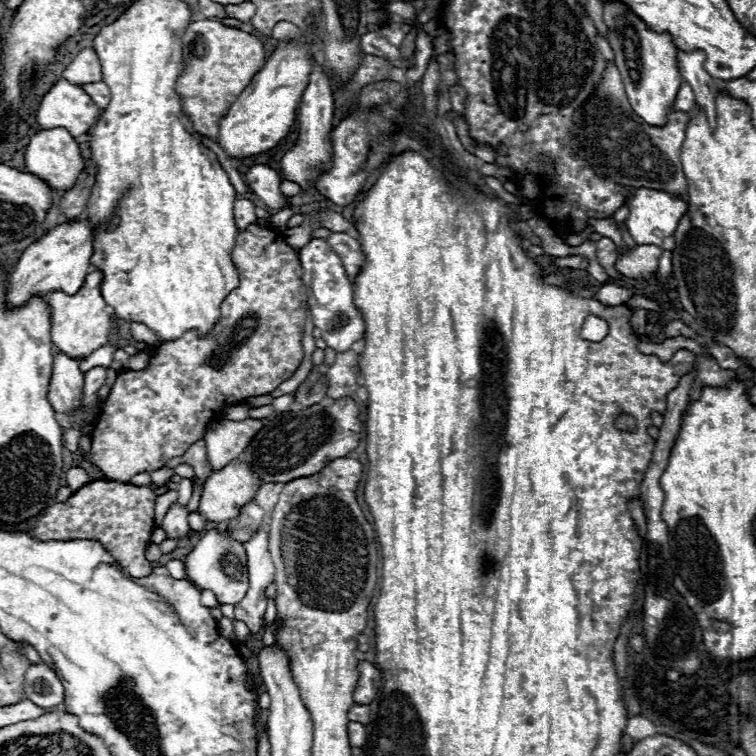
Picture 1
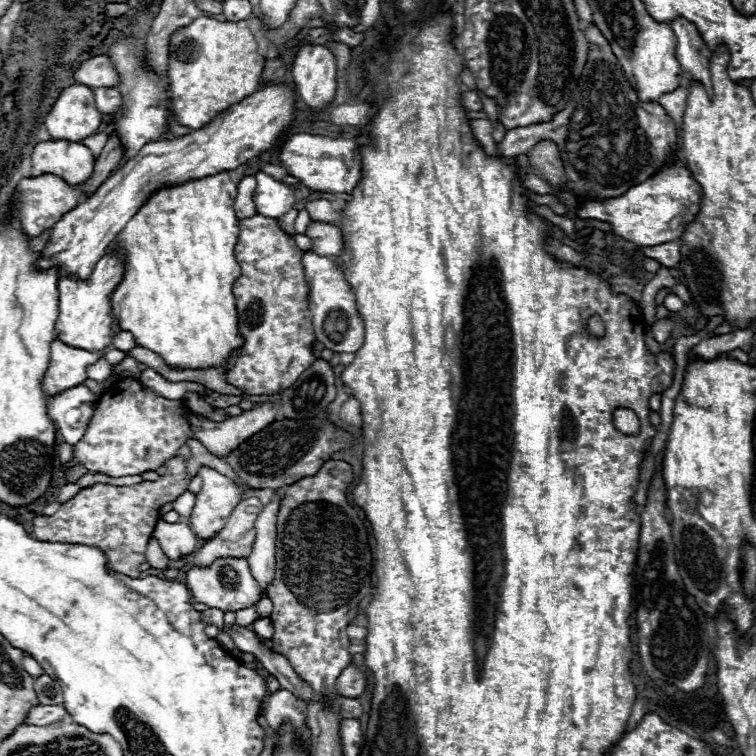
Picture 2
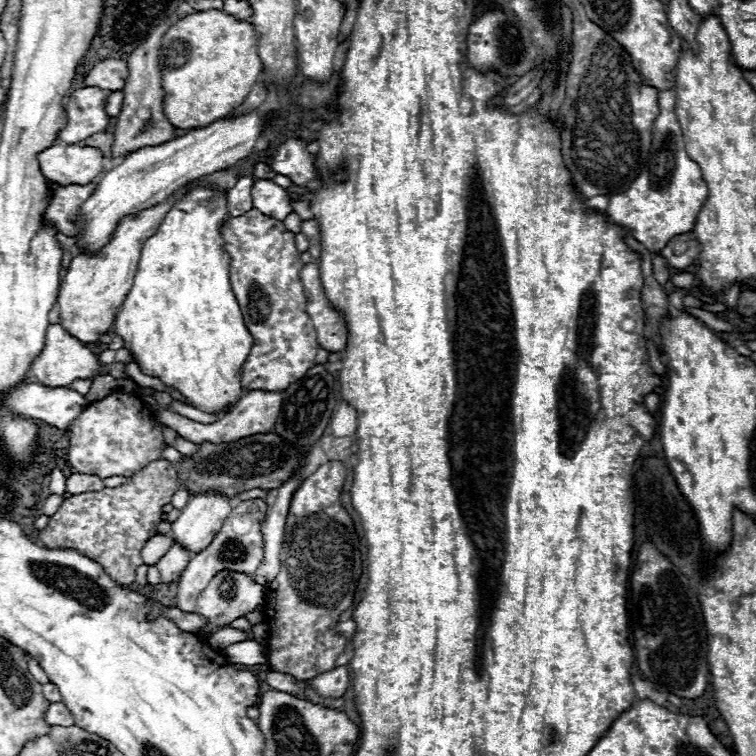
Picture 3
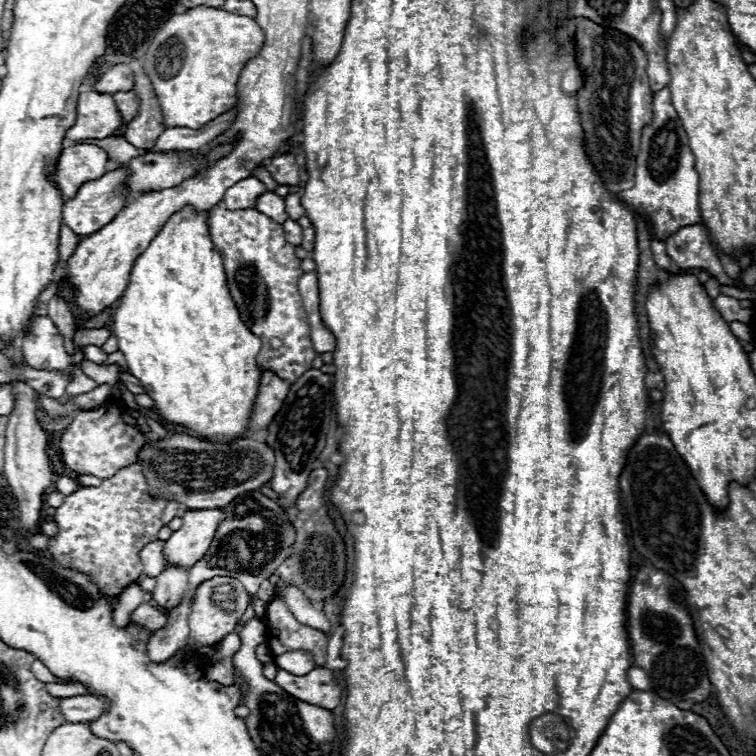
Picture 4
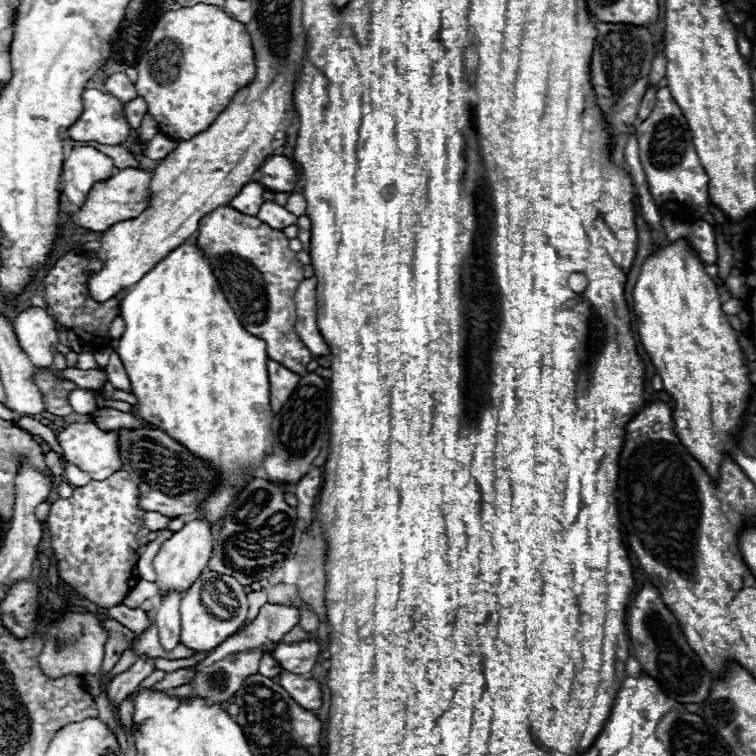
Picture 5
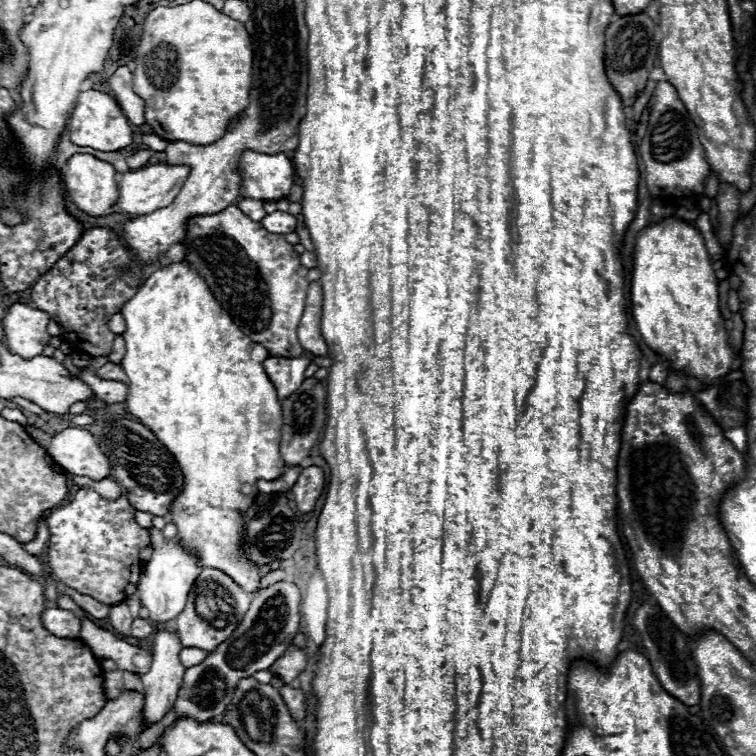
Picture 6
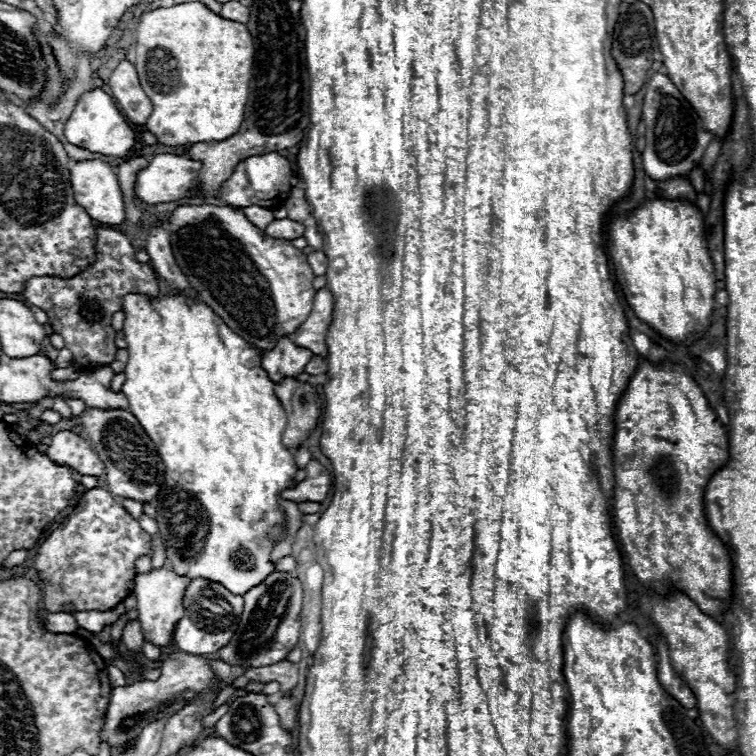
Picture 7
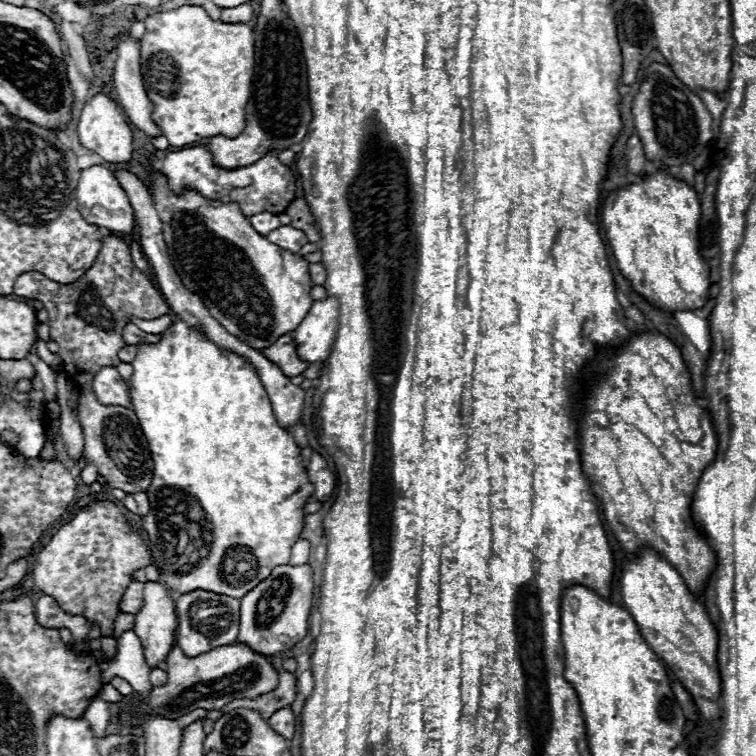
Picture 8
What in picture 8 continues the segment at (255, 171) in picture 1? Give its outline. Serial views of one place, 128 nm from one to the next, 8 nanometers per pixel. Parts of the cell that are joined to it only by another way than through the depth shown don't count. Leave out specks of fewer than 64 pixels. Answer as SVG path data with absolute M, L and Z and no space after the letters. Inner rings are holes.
M280 226L276 230L272 230L268 236L266 236L272 244L280 246L282 250L288 250L292 254L298 254L300 248L304 244L308 244L306 240L306 234L302 234L302 230L296 230L292 226Z

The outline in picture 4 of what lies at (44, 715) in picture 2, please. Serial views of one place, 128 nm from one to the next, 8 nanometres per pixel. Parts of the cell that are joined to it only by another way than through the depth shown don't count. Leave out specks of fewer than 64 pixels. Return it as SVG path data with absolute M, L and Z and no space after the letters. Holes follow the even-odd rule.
M72 696L60 702L66 722L92 722L108 708L110 700L104 696Z

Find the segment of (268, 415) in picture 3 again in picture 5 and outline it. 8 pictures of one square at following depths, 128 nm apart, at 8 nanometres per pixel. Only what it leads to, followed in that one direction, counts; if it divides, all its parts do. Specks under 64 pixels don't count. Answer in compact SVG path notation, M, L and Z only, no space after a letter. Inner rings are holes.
M268 360L266 366L268 366L268 382L270 382L270 406L272 406L272 412L278 412L282 404L290 398L294 388L298 386L300 374L272 360Z

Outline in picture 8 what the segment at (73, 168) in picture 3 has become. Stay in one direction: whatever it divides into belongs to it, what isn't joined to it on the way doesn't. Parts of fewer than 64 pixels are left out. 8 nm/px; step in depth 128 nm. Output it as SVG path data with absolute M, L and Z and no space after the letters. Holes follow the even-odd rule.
M104 166L84 168L80 174L80 180L78 180L78 186L76 186L76 200L78 200L78 210L86 222L108 228L112 232L132 234L132 230L134 230L132 206L128 202L126 192L122 190L122 186L118 184L118 180L114 178L114 174L108 168L104 168Z

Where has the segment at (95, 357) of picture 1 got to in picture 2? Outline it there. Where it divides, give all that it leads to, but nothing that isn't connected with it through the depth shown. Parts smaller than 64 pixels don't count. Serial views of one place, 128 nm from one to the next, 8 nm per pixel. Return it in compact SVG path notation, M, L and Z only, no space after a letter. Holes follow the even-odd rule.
M100 358L94 366L90 366L88 376L90 376L92 380L96 380L98 384L102 384L102 382L106 382L106 380L112 376L112 366L110 366L104 358Z

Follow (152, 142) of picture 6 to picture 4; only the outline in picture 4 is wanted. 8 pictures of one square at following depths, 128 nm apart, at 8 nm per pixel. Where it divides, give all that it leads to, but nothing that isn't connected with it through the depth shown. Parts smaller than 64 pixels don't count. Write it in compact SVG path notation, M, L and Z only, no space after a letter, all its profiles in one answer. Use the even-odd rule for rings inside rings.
M134 90L114 94L114 102L116 102L118 112L122 114L124 122L130 122L130 120L136 118L136 114L138 114L138 104L140 104L140 102L138 102L138 96L136 96Z

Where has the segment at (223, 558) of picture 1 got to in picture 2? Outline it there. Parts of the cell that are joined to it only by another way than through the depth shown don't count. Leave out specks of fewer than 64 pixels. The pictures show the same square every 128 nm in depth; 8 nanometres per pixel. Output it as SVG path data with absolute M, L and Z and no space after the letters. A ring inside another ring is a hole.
M234 558L218 560L210 568L192 568L186 572L186 586L188 586L194 602L202 602L208 608L218 608L224 612L244 610L248 606L258 604L264 598L262 588L250 574L248 562L242 558L240 560L234 560Z

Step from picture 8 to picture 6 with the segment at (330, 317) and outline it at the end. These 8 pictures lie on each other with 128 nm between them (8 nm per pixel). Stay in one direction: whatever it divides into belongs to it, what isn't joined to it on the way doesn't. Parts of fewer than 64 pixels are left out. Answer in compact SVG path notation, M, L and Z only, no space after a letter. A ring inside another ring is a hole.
M312 282L308 286L308 294L306 294L306 306L304 306L304 314L300 318L298 324L298 342L300 346L314 354L314 356L326 356L328 354L328 346L324 342L322 336L322 286L320 282Z

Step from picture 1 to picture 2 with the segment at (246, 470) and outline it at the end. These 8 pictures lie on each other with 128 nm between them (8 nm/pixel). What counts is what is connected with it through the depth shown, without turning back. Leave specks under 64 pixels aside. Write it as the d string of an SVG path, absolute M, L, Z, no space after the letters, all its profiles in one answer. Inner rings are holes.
M200 466L198 476L202 478L202 488L196 494L188 526L200 540L210 540L218 530L222 530L226 518L242 500L242 494L230 478L222 476L214 468Z

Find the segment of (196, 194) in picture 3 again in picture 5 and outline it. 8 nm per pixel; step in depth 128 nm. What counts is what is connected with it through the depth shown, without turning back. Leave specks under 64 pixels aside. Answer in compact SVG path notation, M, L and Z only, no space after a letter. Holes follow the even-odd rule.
M194 244L178 246L136 284L128 286L120 302L120 316L126 322L126 332L122 334L116 352L128 372L132 392L138 398L136 414L140 420L166 432L188 452L208 462L216 472L218 482L200 502L196 512L214 528L226 516L228 506L248 486L246 482L254 478L262 460L272 454L274 436L270 424L274 412L270 408L266 344L242 328L226 302L210 264Z

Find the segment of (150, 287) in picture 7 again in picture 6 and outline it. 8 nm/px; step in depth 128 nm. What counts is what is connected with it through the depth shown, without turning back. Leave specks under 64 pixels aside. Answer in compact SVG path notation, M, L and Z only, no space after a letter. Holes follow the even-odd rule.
M94 228L50 272L36 280L32 286L32 302L60 326L62 340L74 344L76 350L88 356L108 356L114 340L108 322L142 284L142 268L130 258L118 234L110 228Z

